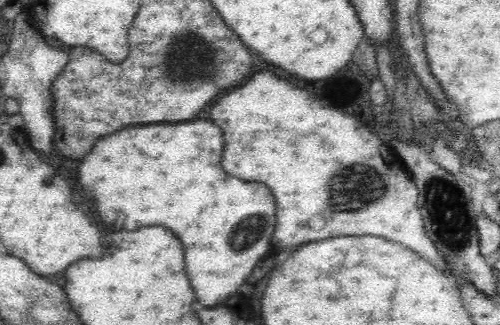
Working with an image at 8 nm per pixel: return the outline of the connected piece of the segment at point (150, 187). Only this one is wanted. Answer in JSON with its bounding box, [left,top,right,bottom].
[79,120,275,306]

